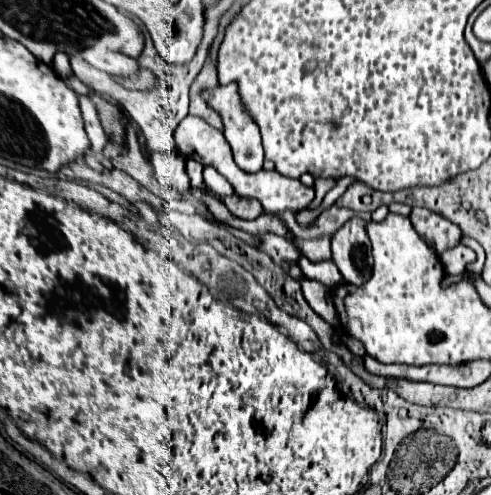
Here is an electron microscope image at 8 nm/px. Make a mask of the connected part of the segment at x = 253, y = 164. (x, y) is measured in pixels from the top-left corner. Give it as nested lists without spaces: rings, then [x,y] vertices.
[[[228,84],[228,86],[216,86],[210,88],[206,92],[202,92],[202,98],[206,100],[206,104],[220,114],[222,118],[222,126],[224,126],[224,136],[228,140],[228,144],[232,146],[234,152],[234,160],[236,164],[246,170],[246,172],[258,172],[262,168],[264,162],[264,150],[262,150],[262,140],[260,140],[260,130],[258,124],[254,122],[254,118],[250,118],[248,110],[242,106],[242,98],[238,92],[238,84]]]

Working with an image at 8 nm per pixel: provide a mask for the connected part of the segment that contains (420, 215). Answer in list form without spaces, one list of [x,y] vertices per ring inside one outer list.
[[[412,208],[410,220],[412,226],[418,230],[418,234],[436,250],[436,254],[442,254],[444,250],[458,246],[462,238],[458,226],[454,226],[444,216],[430,212],[426,208]]]

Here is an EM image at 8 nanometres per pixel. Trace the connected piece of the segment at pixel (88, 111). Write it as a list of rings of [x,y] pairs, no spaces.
[[[80,100],[80,110],[82,110],[82,118],[84,118],[84,126],[86,126],[88,140],[90,140],[90,150],[94,154],[100,154],[102,148],[106,146],[108,138],[106,138],[102,126],[100,126],[98,112],[96,112],[92,100]]]

